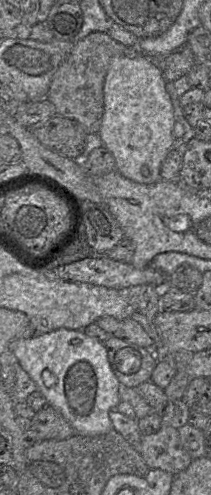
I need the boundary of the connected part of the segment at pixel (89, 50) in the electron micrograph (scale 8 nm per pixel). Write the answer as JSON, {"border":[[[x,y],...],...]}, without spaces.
{"border":[[[92,32],[74,42],[68,57],[54,74],[47,99],[54,105],[57,115],[77,122],[86,134],[99,133],[104,115],[104,81],[110,61],[115,56],[144,54],[137,47],[127,47],[105,32]]]}

